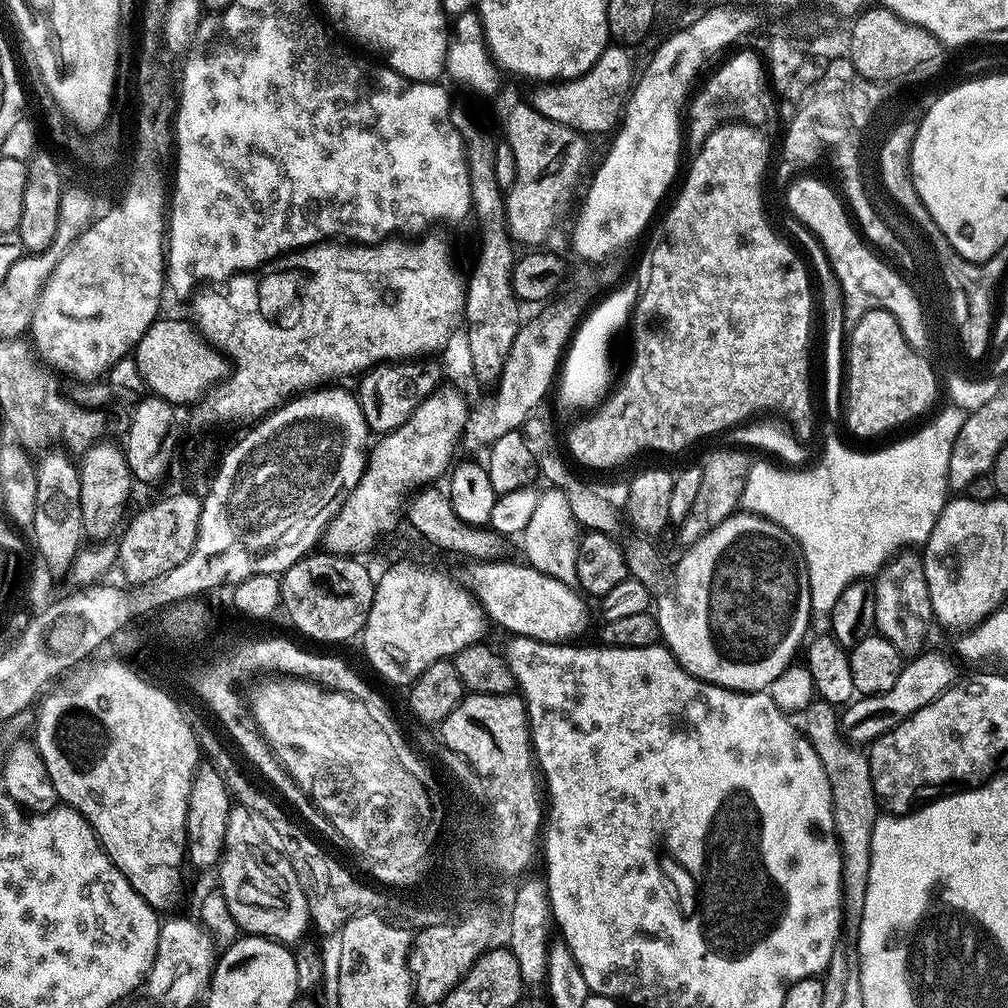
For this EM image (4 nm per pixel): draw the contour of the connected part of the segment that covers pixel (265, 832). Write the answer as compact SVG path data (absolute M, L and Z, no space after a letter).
M233 807L226 822L224 849L220 854L218 889L241 933L267 936L269 940L292 946L310 928L306 895L298 886L290 862L274 846L269 824L254 810Z

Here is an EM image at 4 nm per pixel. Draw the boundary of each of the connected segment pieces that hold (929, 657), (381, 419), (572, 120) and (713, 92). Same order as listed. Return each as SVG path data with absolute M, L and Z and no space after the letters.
M925 650L909 659L898 674L898 682L877 696L860 696L853 699L840 712L840 731L857 746L871 745L883 732L897 728L906 718L910 718L922 706L934 702L946 689L957 683L956 664L944 652Z
M417 358L390 364L378 364L363 373L359 380L358 399L362 406L362 414L366 418L369 433L383 434L392 432L398 426L402 426L402 422L406 422L406 418L410 418L410 414L414 414L416 407L428 395L441 387L441 365L432 358Z
M609 46L588 72L573 80L544 82L533 87L536 89L530 97L532 108L538 110L538 114L554 122L562 122L562 126L570 126L581 134L611 133L621 123L624 106L634 83L631 54L633 53L627 47Z
M733 51L721 68L713 67L707 73L708 81L695 89L686 108L686 148L694 154L723 124L739 122L753 126L765 126L776 116L777 97L770 87L765 61L756 52Z

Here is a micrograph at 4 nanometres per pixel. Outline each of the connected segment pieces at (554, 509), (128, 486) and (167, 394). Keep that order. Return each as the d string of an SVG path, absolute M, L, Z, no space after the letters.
M547 487L537 495L534 510L526 530L521 533L525 559L529 567L539 570L548 577L557 578L564 585L574 586L577 580L577 552L580 545L580 527L575 520L563 487Z
M95 443L83 455L78 466L82 490L82 526L85 537L92 542L104 542L112 538L108 536L117 535L118 529L125 523L124 511L128 508L128 499L131 498L134 487L132 471L124 457L123 447L117 443L116 445L104 443Z
M156 319L136 343L134 357L138 374L141 375L144 387L151 395L161 396L173 406L188 403L191 405L205 389L228 375L230 364L221 353L201 339L187 319L164 319Z

